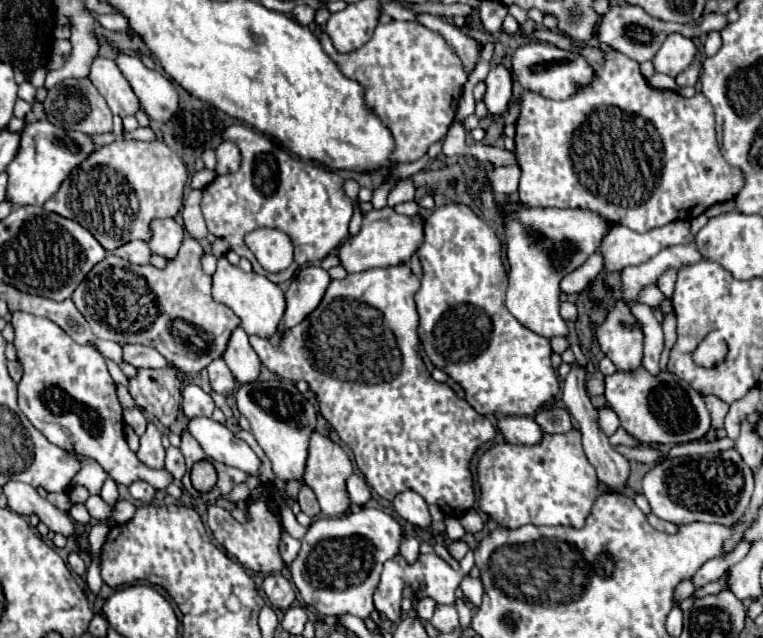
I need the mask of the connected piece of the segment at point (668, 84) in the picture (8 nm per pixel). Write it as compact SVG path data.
M654 73L648 83L654 87L654 89L676 89L676 79L674 77L668 77L668 75L662 75L662 73Z

